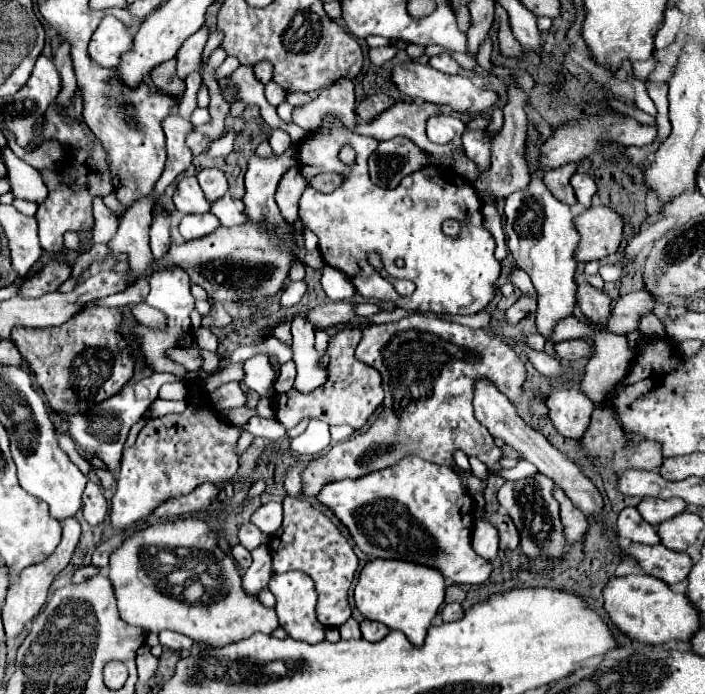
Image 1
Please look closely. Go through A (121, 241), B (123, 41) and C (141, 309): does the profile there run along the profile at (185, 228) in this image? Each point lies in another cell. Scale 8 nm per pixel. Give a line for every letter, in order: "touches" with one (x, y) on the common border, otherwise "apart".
A: apart
B: apart
C: apart

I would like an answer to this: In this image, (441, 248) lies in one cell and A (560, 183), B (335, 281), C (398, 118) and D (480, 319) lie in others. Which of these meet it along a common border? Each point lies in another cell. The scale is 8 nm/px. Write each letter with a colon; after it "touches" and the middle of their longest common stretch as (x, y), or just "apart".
A: apart
B: touches (344, 274)
C: touches (366, 135)
D: touches (460, 314)

